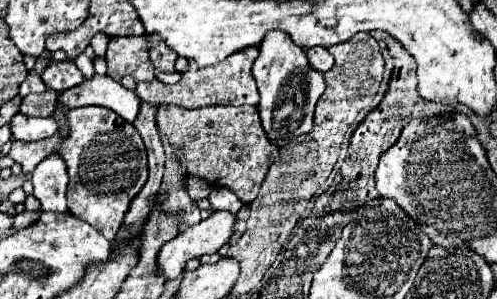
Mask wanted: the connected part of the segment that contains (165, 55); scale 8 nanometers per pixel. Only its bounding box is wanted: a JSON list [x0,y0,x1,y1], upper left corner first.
[147,35,177,71]

